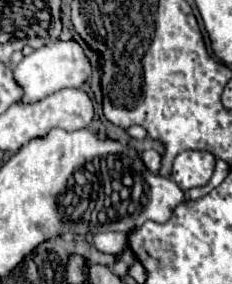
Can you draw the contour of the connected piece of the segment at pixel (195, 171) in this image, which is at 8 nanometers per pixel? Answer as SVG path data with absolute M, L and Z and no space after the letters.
M181 151L173 161L173 181L183 189L205 185L215 169L215 157L209 151Z

